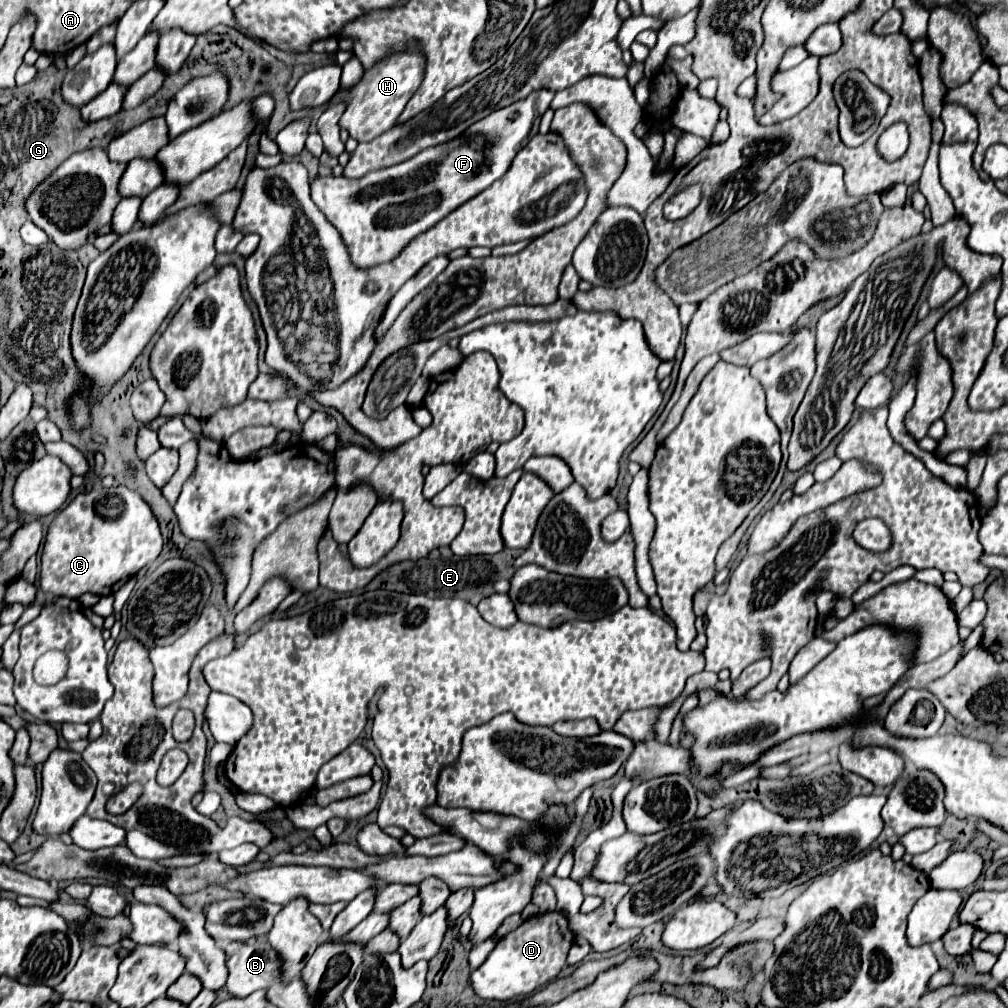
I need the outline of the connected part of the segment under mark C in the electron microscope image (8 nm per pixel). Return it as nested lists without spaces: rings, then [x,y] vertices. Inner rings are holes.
[[[122,486],[94,488],[78,494],[48,526],[40,588],[50,596],[80,598],[84,592],[98,596],[114,594],[140,568],[152,564],[162,552],[162,532],[152,508],[144,498]]]

